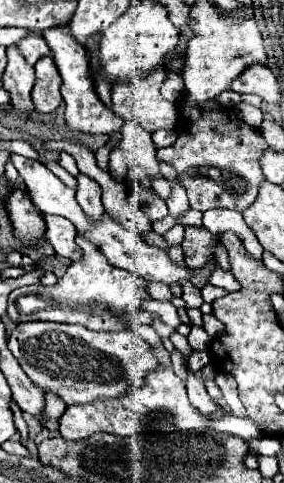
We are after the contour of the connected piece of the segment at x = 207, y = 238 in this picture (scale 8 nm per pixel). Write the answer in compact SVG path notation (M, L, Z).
M186 226L184 239L181 243L185 255L185 266L187 268L203 268L209 260L217 264L223 270L231 270L227 248L221 244L221 240L211 234L207 228L197 226Z

